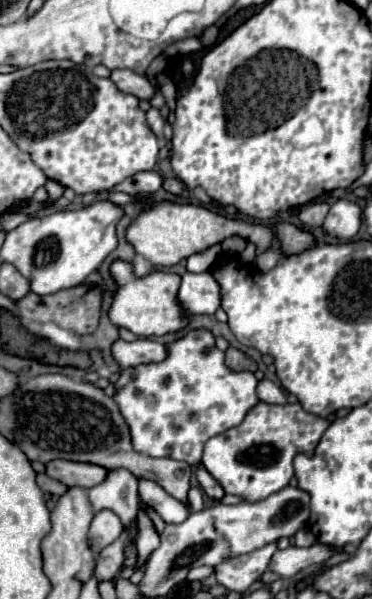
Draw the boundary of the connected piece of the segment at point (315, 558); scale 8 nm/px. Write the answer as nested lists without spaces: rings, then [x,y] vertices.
[[[313,544],[309,548],[287,546],[285,550],[277,550],[273,554],[269,562],[269,570],[273,570],[283,580],[291,580],[297,572],[309,566],[325,564],[329,556],[333,556],[333,550],[325,544]]]

